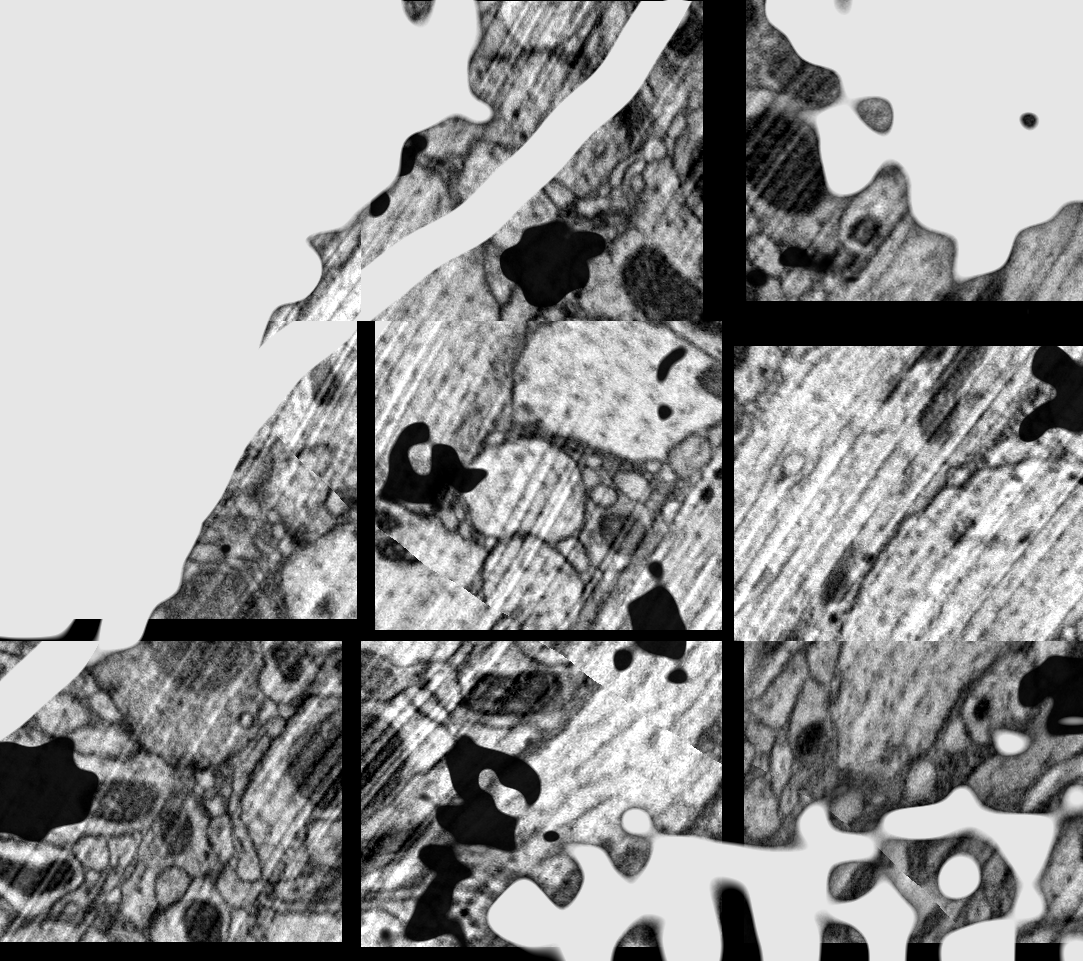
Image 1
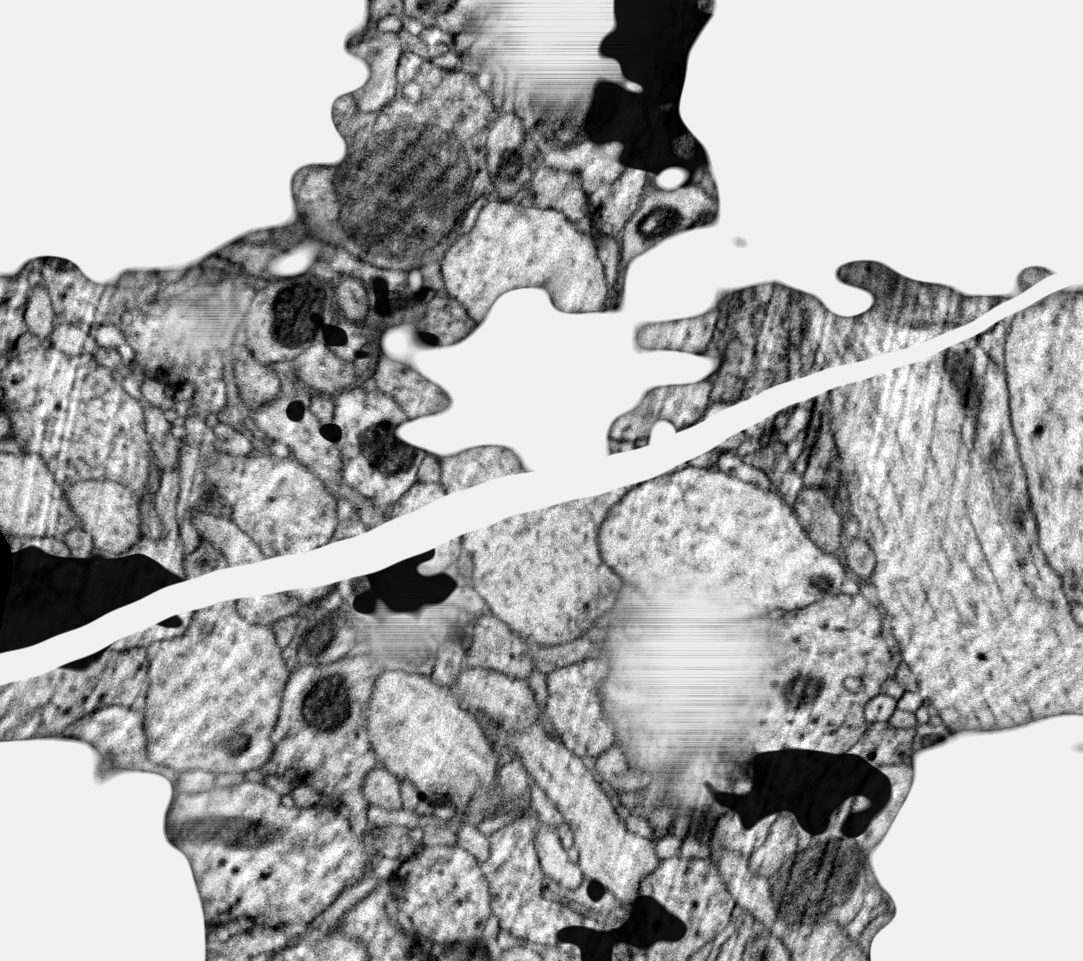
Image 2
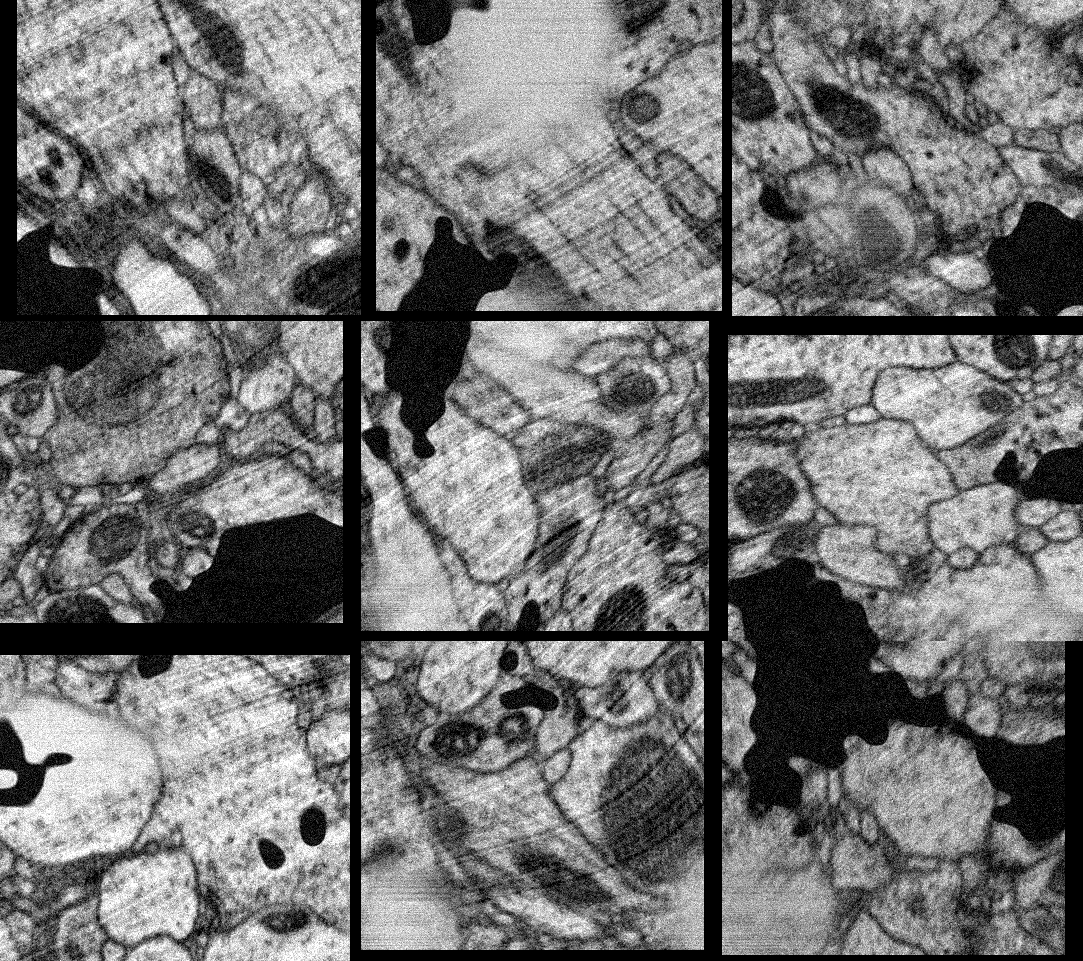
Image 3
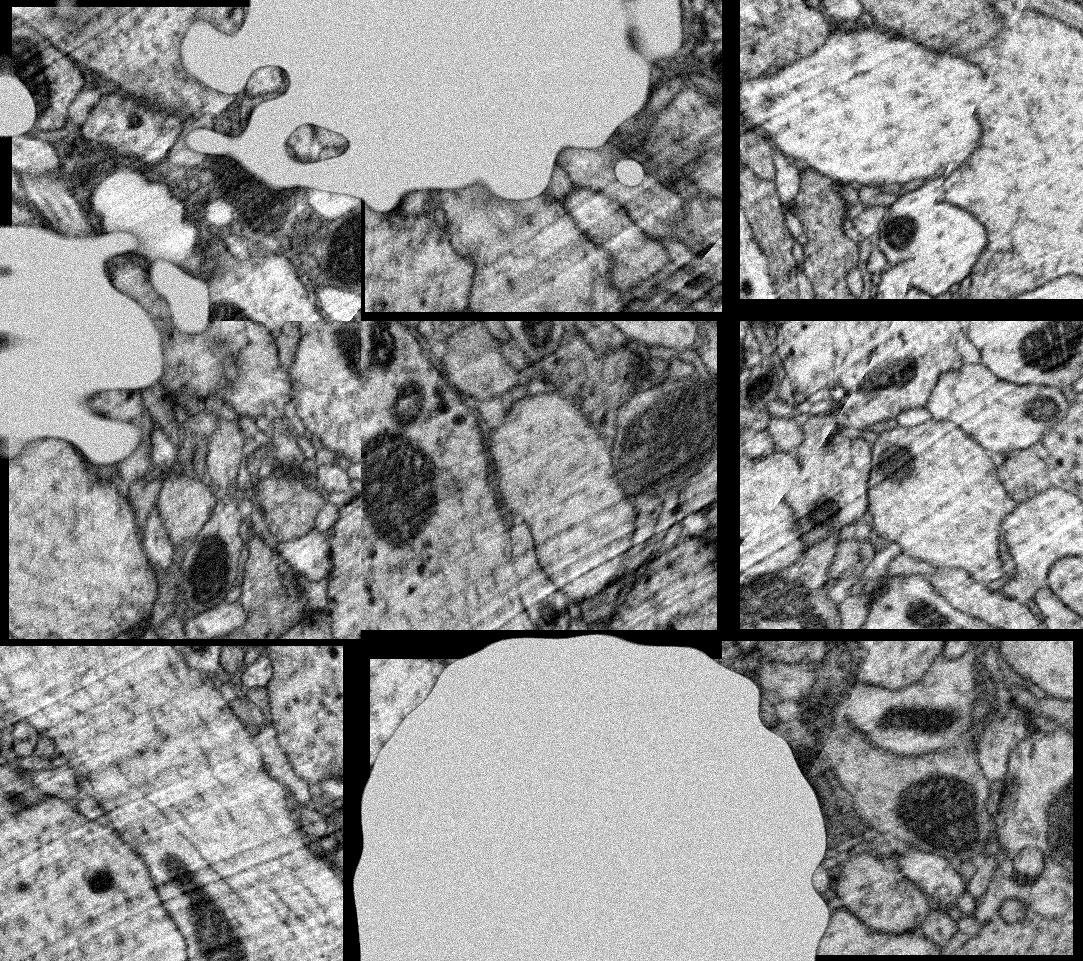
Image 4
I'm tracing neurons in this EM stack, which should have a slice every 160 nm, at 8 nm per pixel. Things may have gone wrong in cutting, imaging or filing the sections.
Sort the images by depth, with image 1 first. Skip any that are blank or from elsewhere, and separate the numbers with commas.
1, 3, 2, 4

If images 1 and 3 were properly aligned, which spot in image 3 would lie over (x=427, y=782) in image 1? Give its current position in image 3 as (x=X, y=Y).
(x=571, y=836)

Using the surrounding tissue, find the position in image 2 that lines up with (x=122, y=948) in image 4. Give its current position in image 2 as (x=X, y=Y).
(x=1061, y=425)

